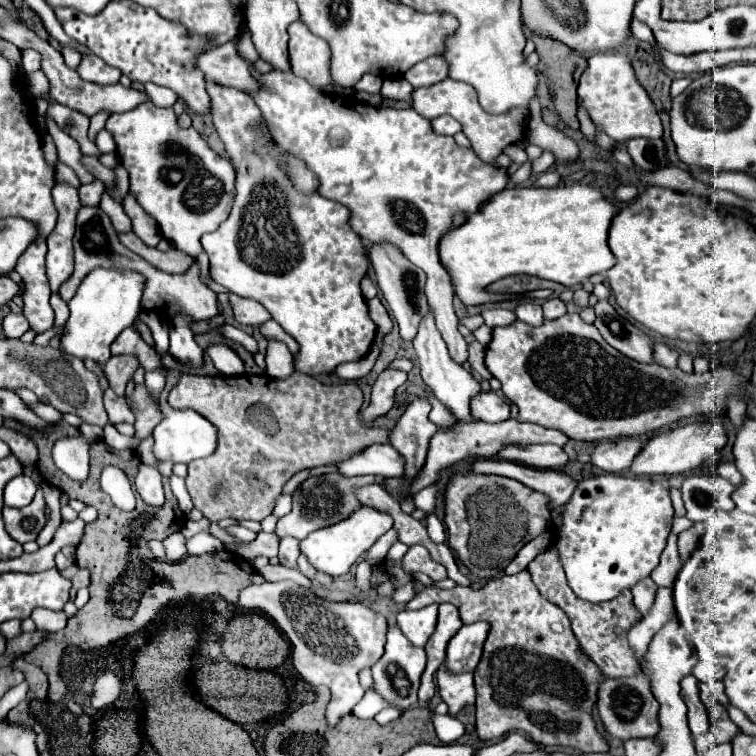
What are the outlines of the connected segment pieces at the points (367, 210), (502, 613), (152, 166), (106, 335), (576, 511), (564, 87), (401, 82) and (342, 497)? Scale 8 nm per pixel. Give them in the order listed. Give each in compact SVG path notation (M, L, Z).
M245 60L253 78L259 82L257 90L247 92L259 110L263 112L269 132L273 140L289 154L295 154L305 166L319 178L317 192L323 198L349 206L351 210L351 226L353 230L375 244L393 244L401 250L401 254L419 266L427 274L425 294L429 306L433 308L437 328L449 348L451 358L457 364L463 364L469 356L467 342L457 330L457 316L453 312L453 282L451 276L439 262L437 244L443 232L451 226L451 218L455 212L473 214L483 202L501 192L509 180L507 170L485 164L477 158L473 150L461 148L455 144L451 136L439 136L431 128L431 120L417 114L413 108L393 110L393 108L375 108L355 98L325 94L315 90L309 82L293 76L291 72L269 72L259 74L253 68L253 62Z
M521 570L513 576L505 574L501 578L493 578L481 590L471 590L467 586L439 590L429 586L425 588L425 592L419 592L411 602L407 602L407 608L417 610L433 602L455 604L465 624L473 624L477 620L485 620L491 624L481 662L475 668L477 734L481 740L493 740L509 732L525 732L527 736L545 746L569 746L583 754L609 750L609 744L595 728L595 720L591 714L597 704L601 668L593 660L589 660L585 652L581 652L581 646L571 632L567 614L539 594L527 570Z
M153 102L123 114L113 112L105 130L113 136L121 164L129 172L131 192L143 210L157 220L163 236L189 256L201 254L201 236L215 232L231 212L235 198L231 162L215 154L195 128L179 128L173 108L159 108Z
M95 268L89 272L77 294L69 302L71 316L65 324L65 336L61 338L61 348L77 358L91 358L95 362L107 362L111 358L109 346L113 340L129 326L135 324L141 312L141 296L145 288L145 276L133 270L117 268Z
M601 474L581 480L565 504L561 528L551 526L551 546L557 548L561 566L567 574L567 582L573 592L587 602L605 602L619 596L625 588L633 588L639 580L651 574L659 564L659 556L665 548L667 536L673 526L673 506L669 488L657 480L633 478L623 474Z
M523 24L525 36L529 40L535 42L535 52L539 54L539 64L537 70L547 78L547 84L551 84L551 94L553 94L553 104L555 110L559 114L559 118L569 126L569 128L579 128L579 120L577 120L577 84L579 78L583 74L583 70L587 68L587 60L583 56L577 56L569 46L565 46L563 42L551 40L551 38L543 38L543 36L535 36L527 30L527 26Z
M405 78L385 80L385 82L383 82L383 88L381 88L381 94L383 94L385 98L403 100L403 102L411 102L411 92L413 92L413 86L411 86Z
M327 474L323 484L317 482L317 478L305 480L301 484L301 488L297 488L297 492L293 492L293 510L287 516L279 518L279 522L277 522L279 538L295 536L295 538L303 540L309 532L325 528L329 524L335 524L337 520L343 520L359 504L359 500L355 500L355 496L353 496L353 488L359 488L359 486L365 486L365 484L371 484L371 482L375 482L375 476L345 478L341 474Z

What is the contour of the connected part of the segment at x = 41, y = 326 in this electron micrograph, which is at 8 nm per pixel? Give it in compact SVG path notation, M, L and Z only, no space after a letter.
M37 240L33 248L27 248L25 254L21 254L21 260L15 268L23 278L23 314L29 320L31 330L35 330L37 334L49 330L55 322L55 314L49 304L51 290L45 276L45 254L45 240Z

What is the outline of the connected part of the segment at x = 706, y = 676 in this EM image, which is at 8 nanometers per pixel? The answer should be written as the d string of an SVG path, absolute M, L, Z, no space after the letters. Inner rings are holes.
M699 662L695 668L693 668L693 676L701 682L711 682L711 680L723 680L725 676L725 668L721 664L705 664L705 662Z

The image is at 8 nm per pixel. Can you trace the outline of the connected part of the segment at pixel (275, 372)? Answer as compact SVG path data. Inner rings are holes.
M269 340L265 360L267 360L267 374L273 378L287 378L295 372L293 370L293 356L287 350L287 346L283 346L281 342Z

